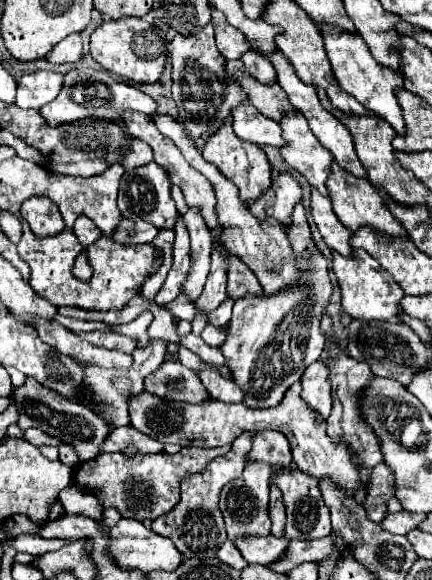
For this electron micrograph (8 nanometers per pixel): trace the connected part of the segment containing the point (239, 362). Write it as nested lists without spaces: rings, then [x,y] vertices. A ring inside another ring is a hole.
[[[303,202],[293,208],[293,216],[285,232],[293,254],[297,256],[297,268],[301,268],[297,284],[289,284],[285,292],[273,292],[273,296],[261,294],[237,300],[229,322],[229,336],[221,346],[235,384],[245,392],[243,404],[251,408],[277,406],[285,390],[303,376],[303,370],[311,362],[319,360],[325,346],[325,338],[321,336],[321,316],[331,300],[333,284],[329,280],[327,256],[311,238]]]

